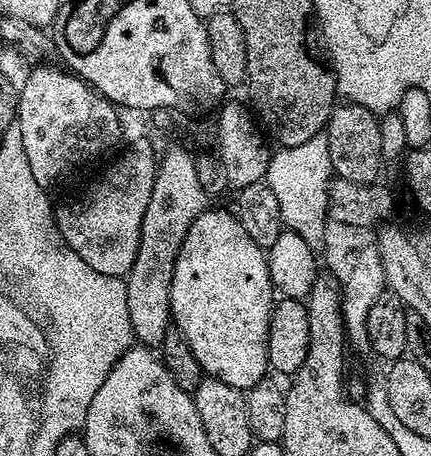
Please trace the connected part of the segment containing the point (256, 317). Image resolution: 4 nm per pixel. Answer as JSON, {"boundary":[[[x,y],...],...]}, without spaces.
{"boundary":[[[206,209],[189,225],[173,269],[170,318],[185,337],[189,349],[193,349],[193,357],[197,357],[204,373],[246,393],[264,382],[266,375],[263,374],[269,371],[267,334],[273,306],[273,288],[264,248],[259,247],[257,241],[249,237],[249,233],[245,233],[238,215],[227,211]]]}

